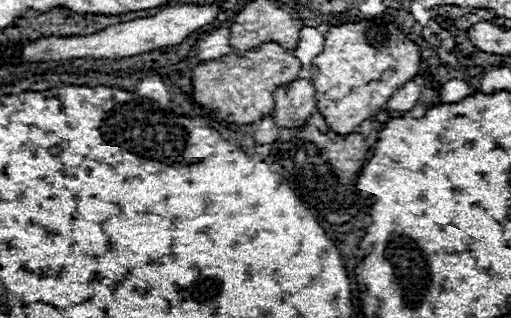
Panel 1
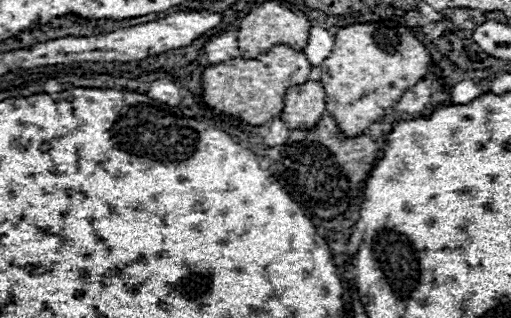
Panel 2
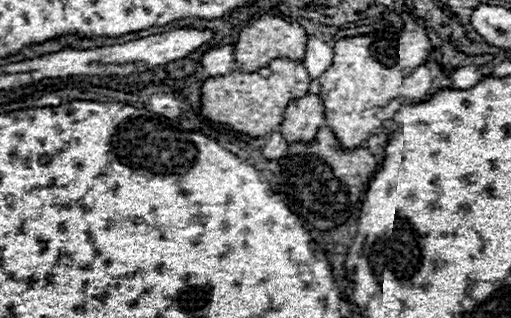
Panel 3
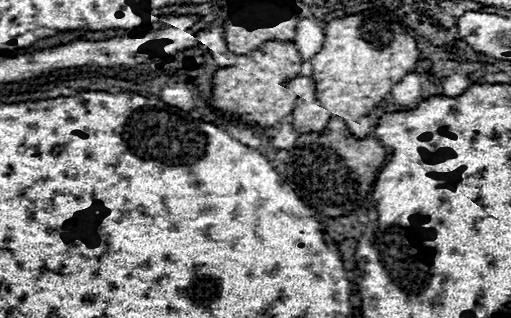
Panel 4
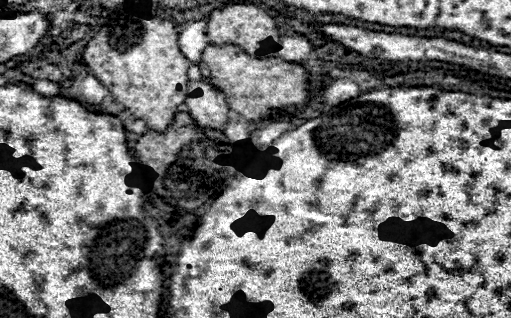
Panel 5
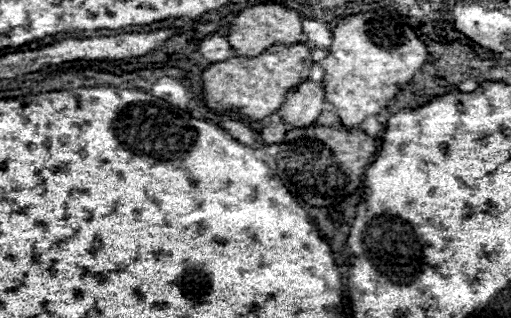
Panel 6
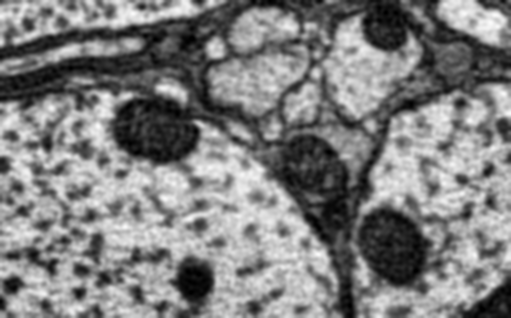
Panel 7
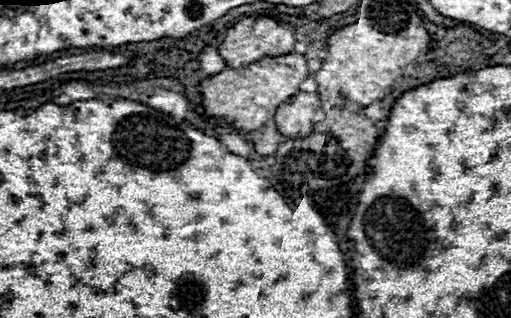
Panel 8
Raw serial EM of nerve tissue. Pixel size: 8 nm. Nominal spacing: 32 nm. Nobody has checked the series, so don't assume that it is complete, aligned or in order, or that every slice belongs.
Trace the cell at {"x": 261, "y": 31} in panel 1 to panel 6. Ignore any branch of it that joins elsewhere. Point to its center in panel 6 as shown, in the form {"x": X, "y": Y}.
{"x": 258, "y": 27}

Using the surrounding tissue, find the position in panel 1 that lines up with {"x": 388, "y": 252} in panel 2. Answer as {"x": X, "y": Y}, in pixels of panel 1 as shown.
{"x": 398, "y": 255}

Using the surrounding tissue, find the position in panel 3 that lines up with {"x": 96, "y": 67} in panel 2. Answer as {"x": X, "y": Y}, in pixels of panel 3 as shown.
{"x": 95, "y": 80}

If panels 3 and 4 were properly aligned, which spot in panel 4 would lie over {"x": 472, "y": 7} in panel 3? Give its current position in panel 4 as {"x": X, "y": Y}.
{"x": 462, "y": 16}

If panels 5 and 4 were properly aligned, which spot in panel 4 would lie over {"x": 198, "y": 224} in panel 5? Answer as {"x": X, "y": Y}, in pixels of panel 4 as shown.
{"x": 321, "y": 228}

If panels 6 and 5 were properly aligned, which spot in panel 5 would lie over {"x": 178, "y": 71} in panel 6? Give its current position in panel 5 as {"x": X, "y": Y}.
{"x": 332, "y": 71}

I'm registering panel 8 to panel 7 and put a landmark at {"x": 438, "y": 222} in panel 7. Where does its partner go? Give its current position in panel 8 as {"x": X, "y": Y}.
{"x": 442, "y": 209}

